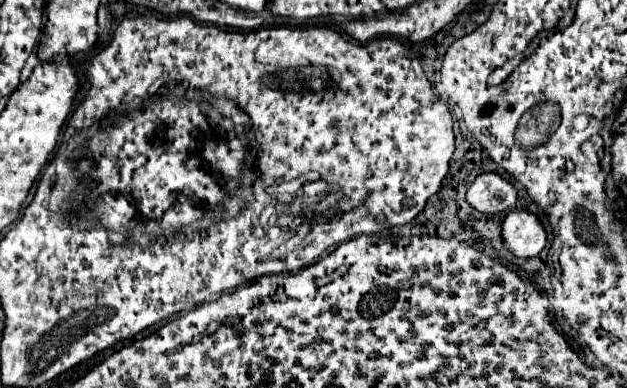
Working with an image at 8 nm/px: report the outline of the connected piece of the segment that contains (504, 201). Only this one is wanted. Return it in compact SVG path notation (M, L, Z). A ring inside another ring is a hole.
M481 173L467 191L471 207L483 213L499 213L515 205L517 189L499 173Z

